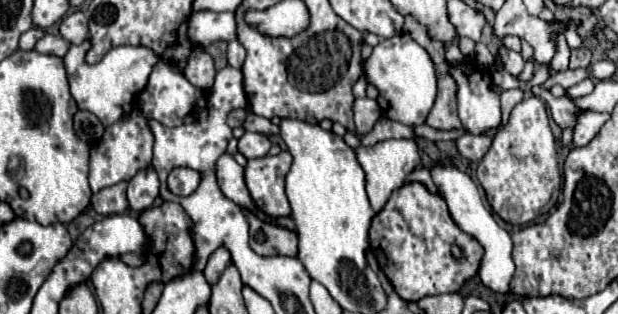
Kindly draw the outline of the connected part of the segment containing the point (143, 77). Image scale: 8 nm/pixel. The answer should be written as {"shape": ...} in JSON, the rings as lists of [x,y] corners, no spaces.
{"shape":[[[83,41],[81,45],[71,45],[69,53],[63,57],[65,61],[65,69],[67,69],[67,79],[69,79],[69,87],[71,87],[71,95],[77,101],[79,109],[91,111],[93,115],[97,115],[97,119],[109,127],[113,125],[113,121],[119,121],[125,113],[131,111],[131,103],[133,99],[145,89],[147,79],[155,67],[155,63],[159,61],[159,57],[143,45],[119,45],[109,49],[101,61],[89,65],[85,61],[85,53],[91,49],[91,41]]]}

